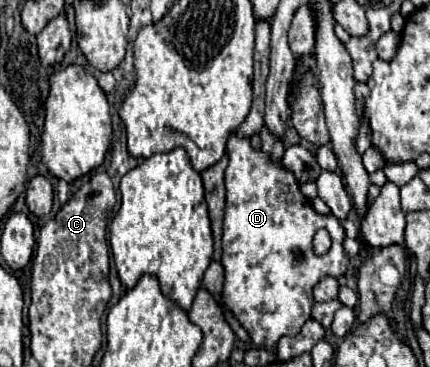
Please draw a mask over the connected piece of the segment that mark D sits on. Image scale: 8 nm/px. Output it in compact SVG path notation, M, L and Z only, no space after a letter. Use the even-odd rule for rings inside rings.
M230 133L228 145L228 167L224 175L226 185L226 209L224 209L224 233L222 233L222 267L224 267L224 289L222 307L230 311L240 325L250 333L256 347L274 349L278 339L284 335L300 333L302 325L310 319L314 305L314 287L322 277L344 277L348 273L348 255L344 251L346 233L332 215L320 215L312 203L300 193L300 183L290 169L280 161L272 159L262 149L254 149L248 137L238 137ZM318 229L328 229L332 237L332 247L326 255L314 253L314 235ZM294 251L302 251L302 259L294 259Z

